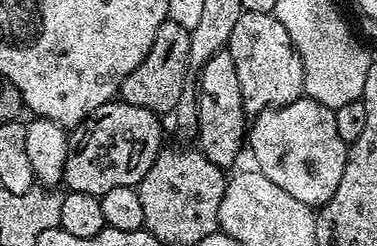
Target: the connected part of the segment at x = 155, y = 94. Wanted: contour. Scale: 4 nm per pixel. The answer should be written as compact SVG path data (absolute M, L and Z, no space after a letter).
M172 21L158 24L158 33L154 36L154 44L150 52L146 52L146 60L122 80L119 101L134 104L138 108L146 108L161 116L171 115L174 104L178 104L178 96L186 85L184 76L189 75L188 56L190 54L190 36L192 32Z

